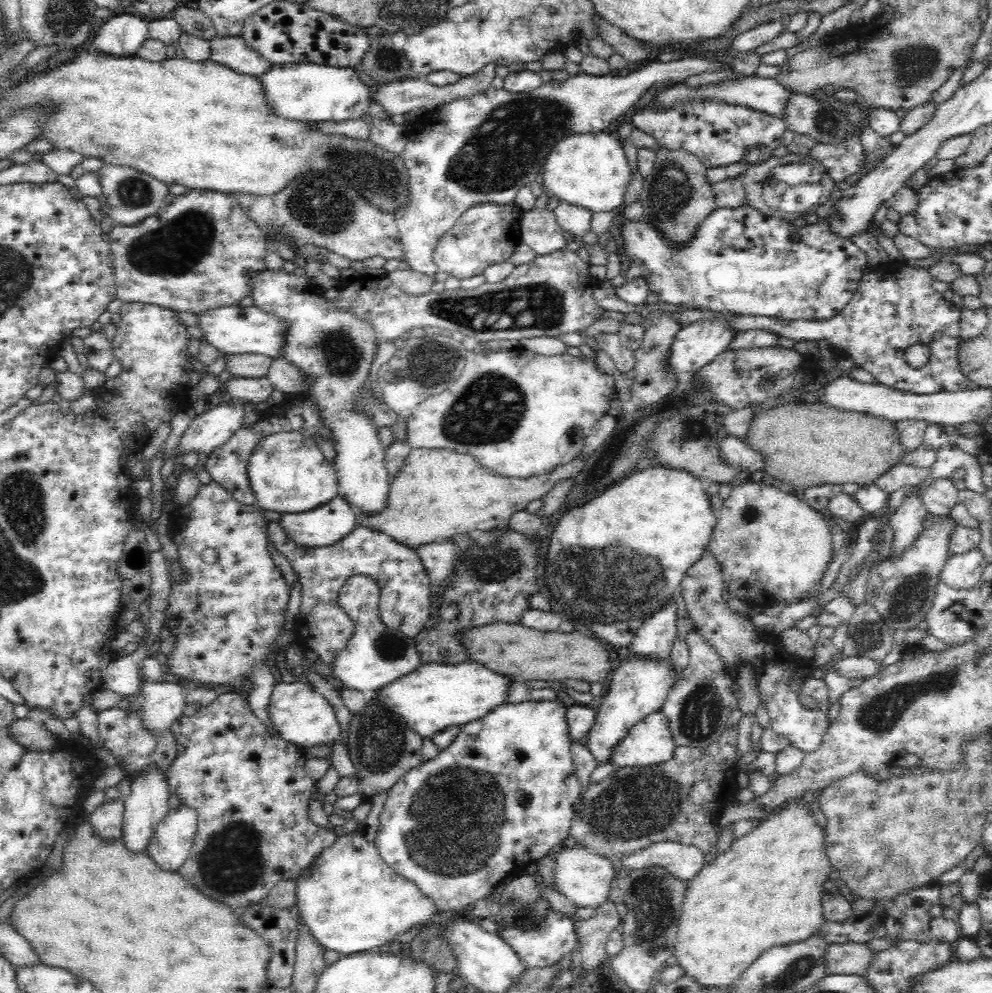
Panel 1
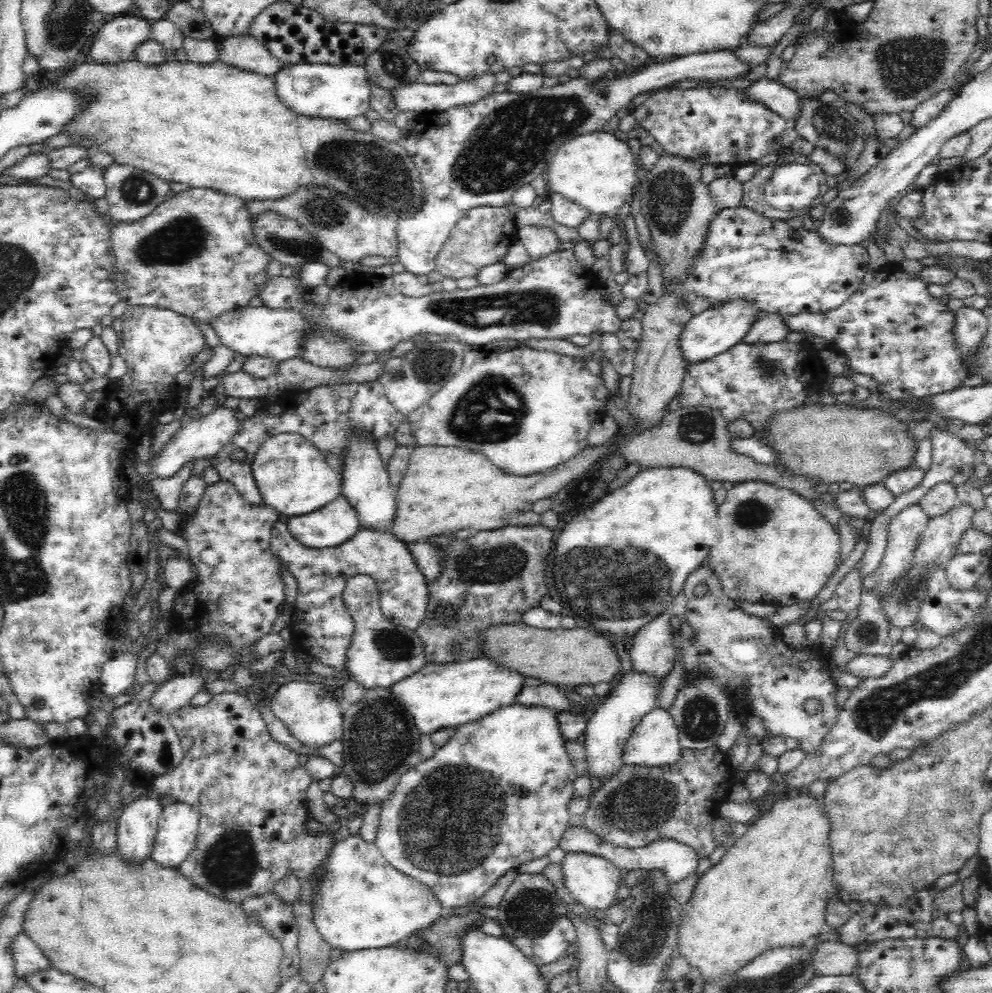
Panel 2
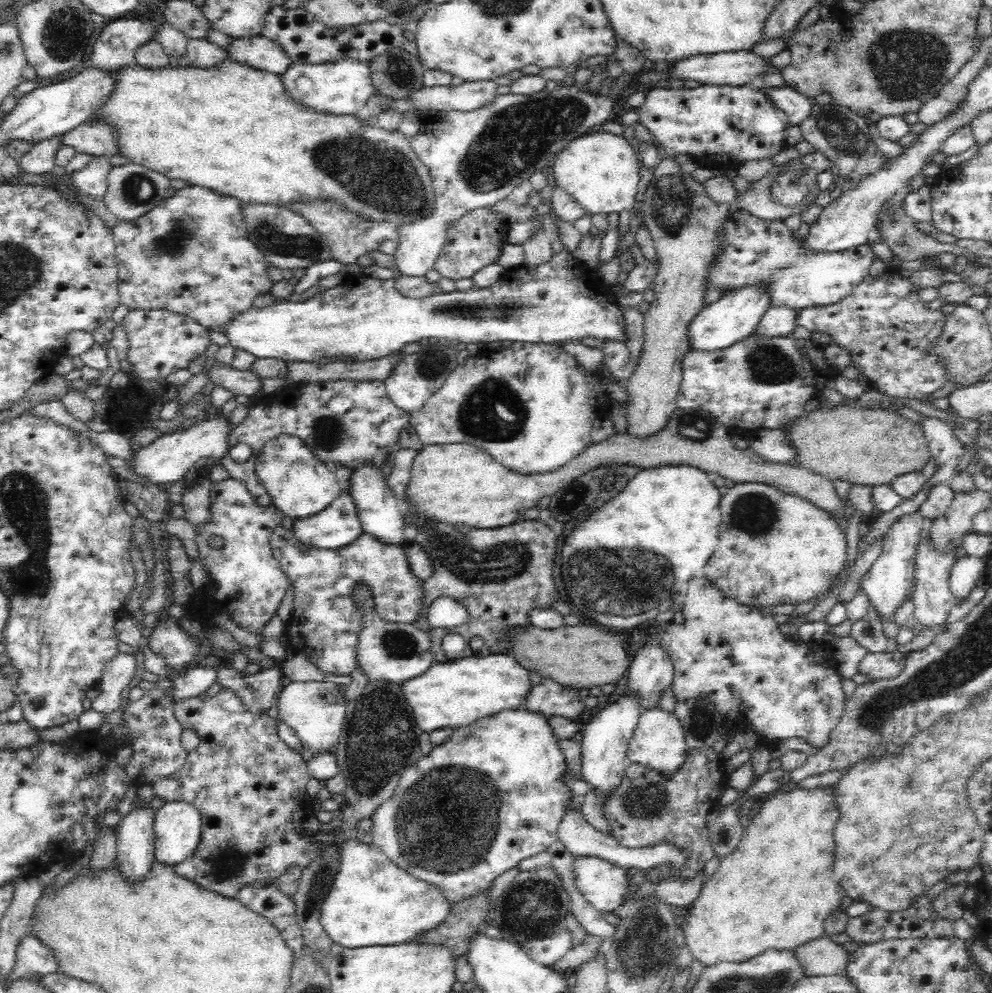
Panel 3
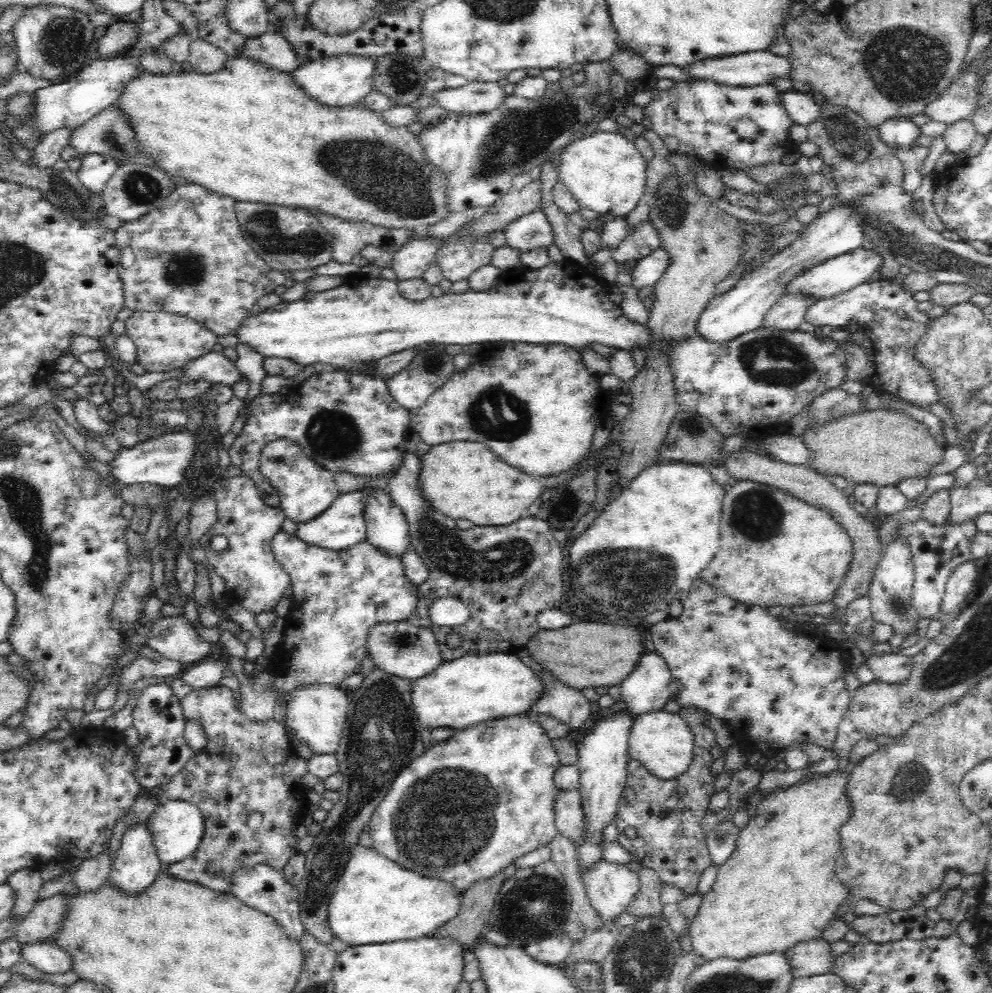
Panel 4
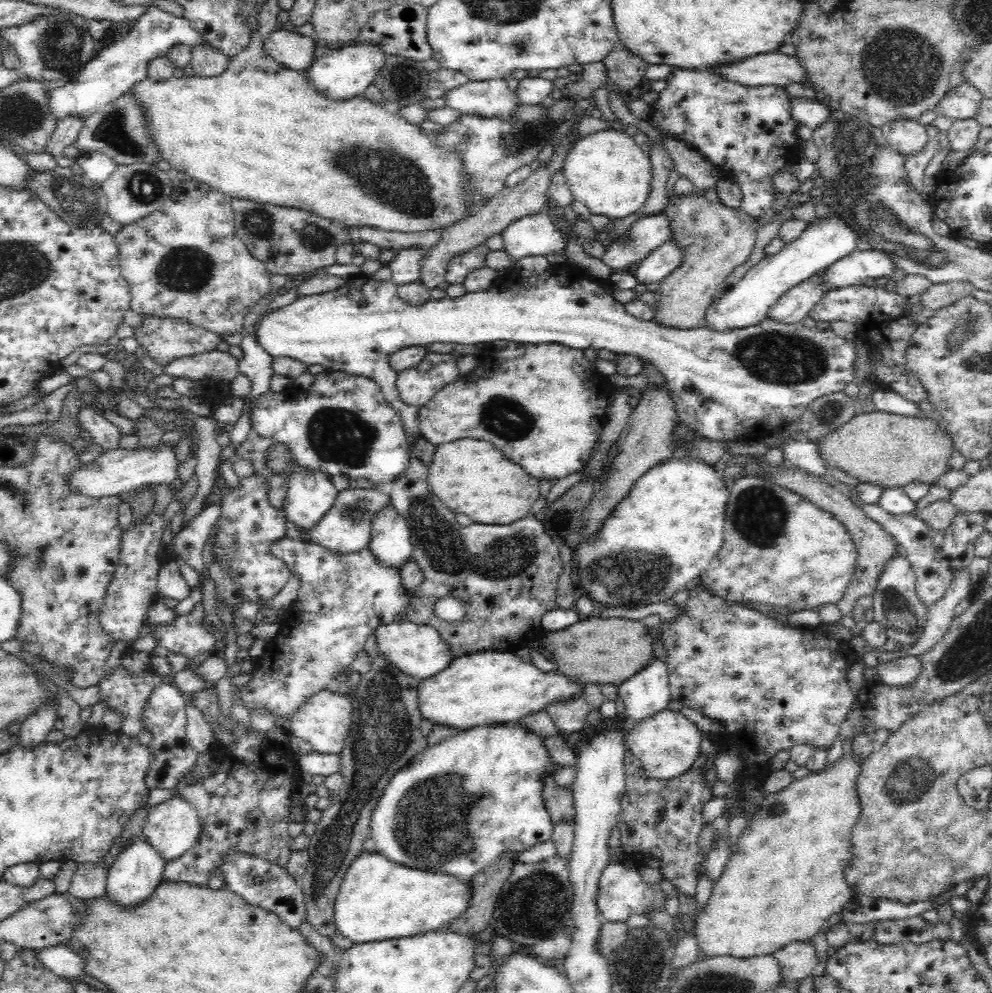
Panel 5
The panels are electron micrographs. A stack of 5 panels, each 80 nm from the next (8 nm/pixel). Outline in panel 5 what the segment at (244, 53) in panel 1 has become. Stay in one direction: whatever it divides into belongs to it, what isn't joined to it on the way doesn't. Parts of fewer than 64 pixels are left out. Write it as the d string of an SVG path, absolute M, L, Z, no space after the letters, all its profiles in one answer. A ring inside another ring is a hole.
M276 28L263 42L263 49L268 57L272 57L283 67L304 71L316 58L312 41L308 36Z

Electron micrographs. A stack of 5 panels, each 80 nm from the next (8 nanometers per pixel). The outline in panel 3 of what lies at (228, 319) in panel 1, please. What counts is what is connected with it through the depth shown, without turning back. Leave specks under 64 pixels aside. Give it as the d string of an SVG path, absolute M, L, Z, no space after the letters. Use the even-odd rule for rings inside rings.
M563 250L561 252L552 254L550 262L544 262L544 264L524 264L522 267L507 270L501 279L488 288L478 288L473 286L464 291L453 292L440 292L440 294L432 293L430 296L424 298L406 298L395 289L395 279L381 280L373 277L366 276L366 280L362 284L356 284L352 286L348 292L346 292L346 300L344 296L340 296L340 285L326 289L322 296L316 296L316 298L310 298L306 302L286 301L281 303L273 303L270 306L244 310L238 317L230 322L223 330L223 334L228 339L228 345L236 350L244 350L255 356L255 358L277 358L288 362L313 362L316 358L340 358L340 356L352 356L356 358L356 361L374 360L382 357L388 357L392 352L400 350L402 346L410 344L410 342L418 341L437 341L446 343L460 343L464 344L478 344L483 342L484 344L490 344L490 342L496 342L499 340L510 340L515 343L532 343L532 344L558 344L560 342L577 341L578 338L588 338L588 336L594 339L600 339L602 341L624 341L624 317L620 311L620 306L615 304L613 294L609 292L609 285L606 284L602 278L598 276L597 272L585 268L579 261L574 259L574 256L570 251Z

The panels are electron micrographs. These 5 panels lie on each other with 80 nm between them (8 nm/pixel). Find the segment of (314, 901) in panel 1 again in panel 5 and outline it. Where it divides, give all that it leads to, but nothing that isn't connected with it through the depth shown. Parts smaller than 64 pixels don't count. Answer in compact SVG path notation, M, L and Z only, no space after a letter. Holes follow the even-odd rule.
M364 850L350 864L344 874L340 889L334 898L333 924L336 931L351 940L354 945L387 941L395 938L415 937L427 931L444 929L459 918L464 910L467 910L471 900L471 884L463 880L453 878L443 872L415 870L413 867L405 867L392 863L384 856Z

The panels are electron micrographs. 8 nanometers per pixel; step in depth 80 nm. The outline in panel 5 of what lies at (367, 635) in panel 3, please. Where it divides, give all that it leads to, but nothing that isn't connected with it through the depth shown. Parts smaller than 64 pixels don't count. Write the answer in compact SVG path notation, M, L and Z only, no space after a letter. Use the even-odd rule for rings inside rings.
M408 620L384 623L374 632L378 655L382 655L390 665L396 667L401 673L414 677L419 681L430 678L444 670L451 664L455 656L440 638L439 631L424 624L413 623Z

